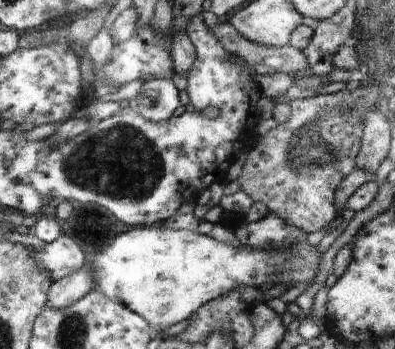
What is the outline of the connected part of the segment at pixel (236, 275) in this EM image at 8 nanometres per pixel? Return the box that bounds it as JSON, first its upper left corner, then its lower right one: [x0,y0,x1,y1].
[87,226,320,331]

